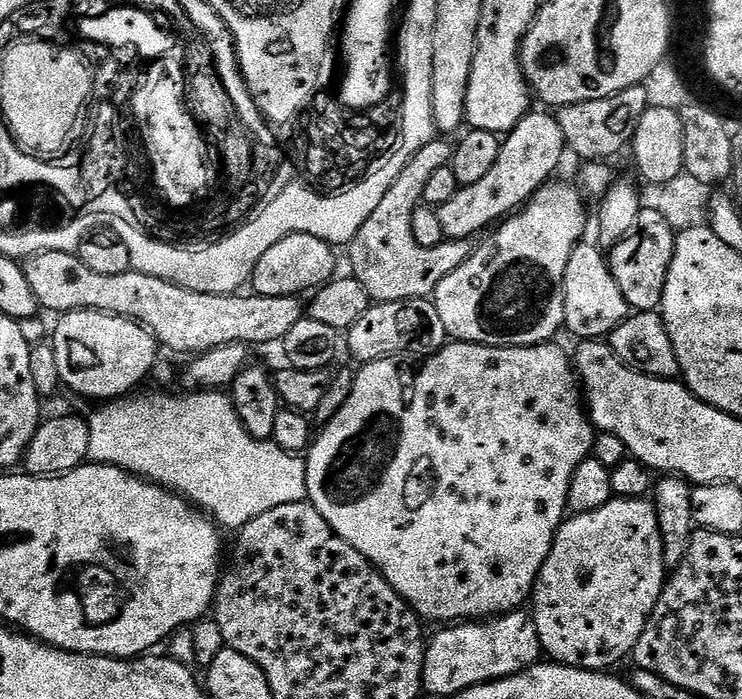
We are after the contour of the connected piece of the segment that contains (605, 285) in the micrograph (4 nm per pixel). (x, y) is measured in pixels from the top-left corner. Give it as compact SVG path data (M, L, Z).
M581 242L570 256L564 279L564 328L577 336L577 341L603 341L630 315L628 302L608 265L608 256L595 243Z

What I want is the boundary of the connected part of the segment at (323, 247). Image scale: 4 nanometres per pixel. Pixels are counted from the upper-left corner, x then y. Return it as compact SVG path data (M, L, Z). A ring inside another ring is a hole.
M287 235L281 242L270 246L258 260L252 272L251 289L255 295L262 297L292 297L323 287L337 273L335 252L337 251L333 245L326 243L324 239L315 238L314 235Z

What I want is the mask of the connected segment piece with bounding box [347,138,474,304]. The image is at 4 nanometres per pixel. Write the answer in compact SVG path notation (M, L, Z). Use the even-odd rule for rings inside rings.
M434 138L426 142L426 146L418 150L418 154L410 157L390 190L386 190L382 202L378 202L374 214L370 214L366 222L362 222L362 230L358 230L347 249L348 260L352 263L351 275L358 282L362 282L362 286L366 286L373 301L385 304L431 297L438 282L442 282L446 274L454 274L454 270L458 270L458 266L462 266L462 262L472 256L472 240L448 240L433 248L427 248L418 246L418 241L414 238L414 210L421 207L426 182L430 182L430 177L437 170L449 167L452 163L453 145L448 145L444 140L447 139Z

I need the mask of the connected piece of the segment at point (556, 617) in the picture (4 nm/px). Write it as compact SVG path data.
M613 498L606 506L602 506L593 512L569 515L564 523L560 525L559 531L556 532L556 541L552 543L550 554L538 574L536 587L533 588L530 597L530 615L538 630L538 638L540 639L540 647L543 655L547 657L549 661L557 664L565 664L566 666L574 666L575 668L585 668L591 672L615 669L612 667L614 667L619 660L625 659L627 661L629 657L631 657L634 646L638 642L638 638L642 638L642 630L646 626L646 622L650 618L654 606L658 602L661 590L664 589L665 579L666 569L663 562L663 542L659 532L656 505L651 499L622 500Z

